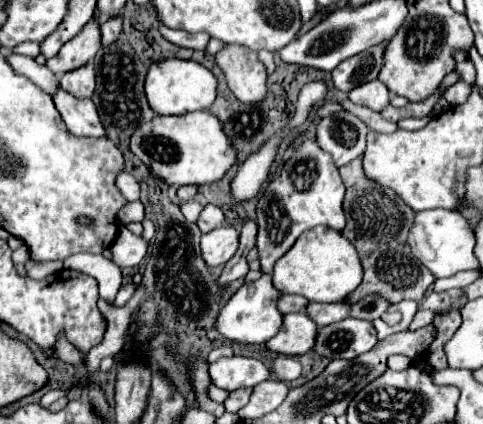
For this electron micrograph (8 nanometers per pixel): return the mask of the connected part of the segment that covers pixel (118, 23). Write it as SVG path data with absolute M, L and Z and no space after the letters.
M112 16L112 20L106 20L100 30L102 30L102 44L116 42L116 38L122 30L122 16Z

